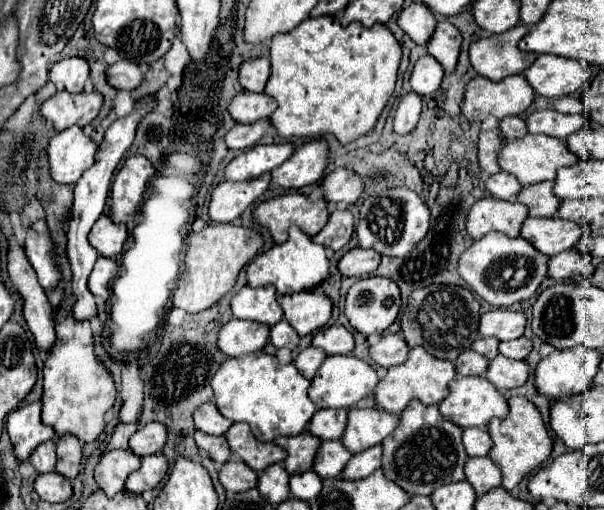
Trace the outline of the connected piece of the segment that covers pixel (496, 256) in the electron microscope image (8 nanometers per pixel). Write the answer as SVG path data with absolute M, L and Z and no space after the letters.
M489 232L481 240L475 240L459 260L461 278L489 304L493 306L513 306L515 302L531 298L537 288L547 280L547 260L523 238L509 238L503 232Z

